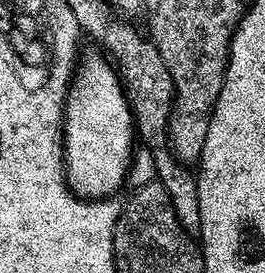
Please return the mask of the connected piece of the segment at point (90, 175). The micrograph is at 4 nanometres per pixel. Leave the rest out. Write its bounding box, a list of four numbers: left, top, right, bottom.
[63,52,137,200]

